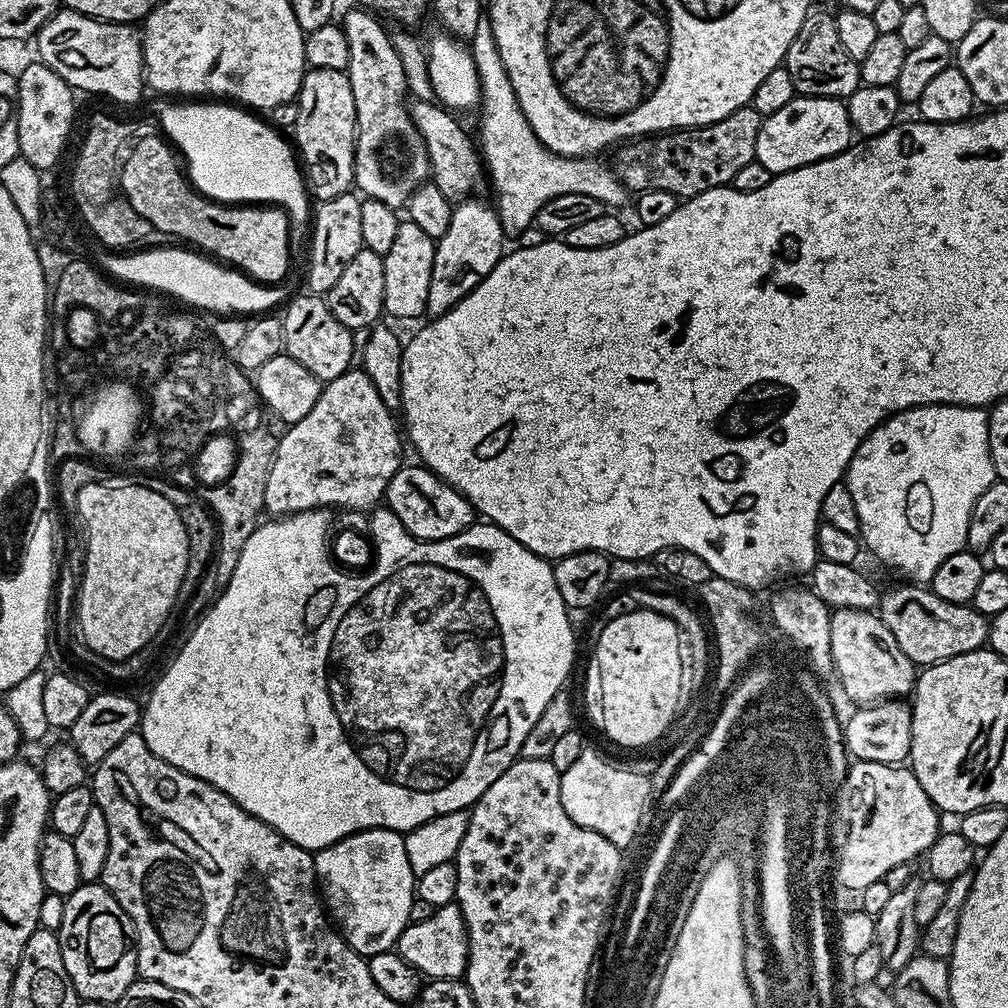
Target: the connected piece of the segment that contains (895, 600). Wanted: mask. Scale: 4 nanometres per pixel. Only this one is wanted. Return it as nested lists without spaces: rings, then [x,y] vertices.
[[[912,582],[904,583],[908,584],[902,585],[901,588],[892,588],[889,592],[885,591],[881,595],[878,614],[884,625],[890,629],[890,634],[894,634],[898,646],[902,646],[906,658],[910,658],[913,664],[917,666],[937,664],[946,658],[954,658],[958,654],[973,652],[988,644],[989,617],[977,612],[975,608],[967,604],[955,604],[938,598],[938,594],[934,594],[931,587],[917,586]]]

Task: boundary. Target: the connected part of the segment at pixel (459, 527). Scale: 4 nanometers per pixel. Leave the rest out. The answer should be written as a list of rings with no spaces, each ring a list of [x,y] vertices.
[[[416,462],[408,466],[402,466],[390,478],[383,499],[390,511],[398,514],[398,522],[406,526],[411,536],[419,540],[441,540],[472,527],[474,509],[462,493],[450,487],[442,477],[434,475],[429,468]]]

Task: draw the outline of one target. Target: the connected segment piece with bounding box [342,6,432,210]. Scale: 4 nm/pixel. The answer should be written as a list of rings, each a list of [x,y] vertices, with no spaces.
[[[359,6],[353,8],[353,12],[346,13],[344,20],[342,19],[342,27],[346,34],[346,42],[350,46],[347,73],[350,90],[354,90],[354,110],[356,111],[354,184],[365,197],[376,199],[392,209],[400,210],[407,205],[414,190],[418,190],[429,179],[432,167],[428,161],[428,151],[424,148],[424,139],[420,137],[420,131],[412,124],[406,100],[404,104],[404,96],[409,95],[406,74],[403,72],[402,59],[395,52],[390,32],[379,24],[381,21],[371,11]]]

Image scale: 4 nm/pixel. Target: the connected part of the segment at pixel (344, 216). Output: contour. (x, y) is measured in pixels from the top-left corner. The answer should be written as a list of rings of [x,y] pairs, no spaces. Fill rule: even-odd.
[[[349,190],[341,196],[319,201],[315,205],[317,208],[314,208],[314,223],[311,225],[312,261],[308,264],[308,284],[313,293],[327,294],[330,286],[338,282],[342,270],[346,270],[350,258],[354,258],[354,254],[358,254],[364,247],[361,201],[361,197],[355,191]]]

